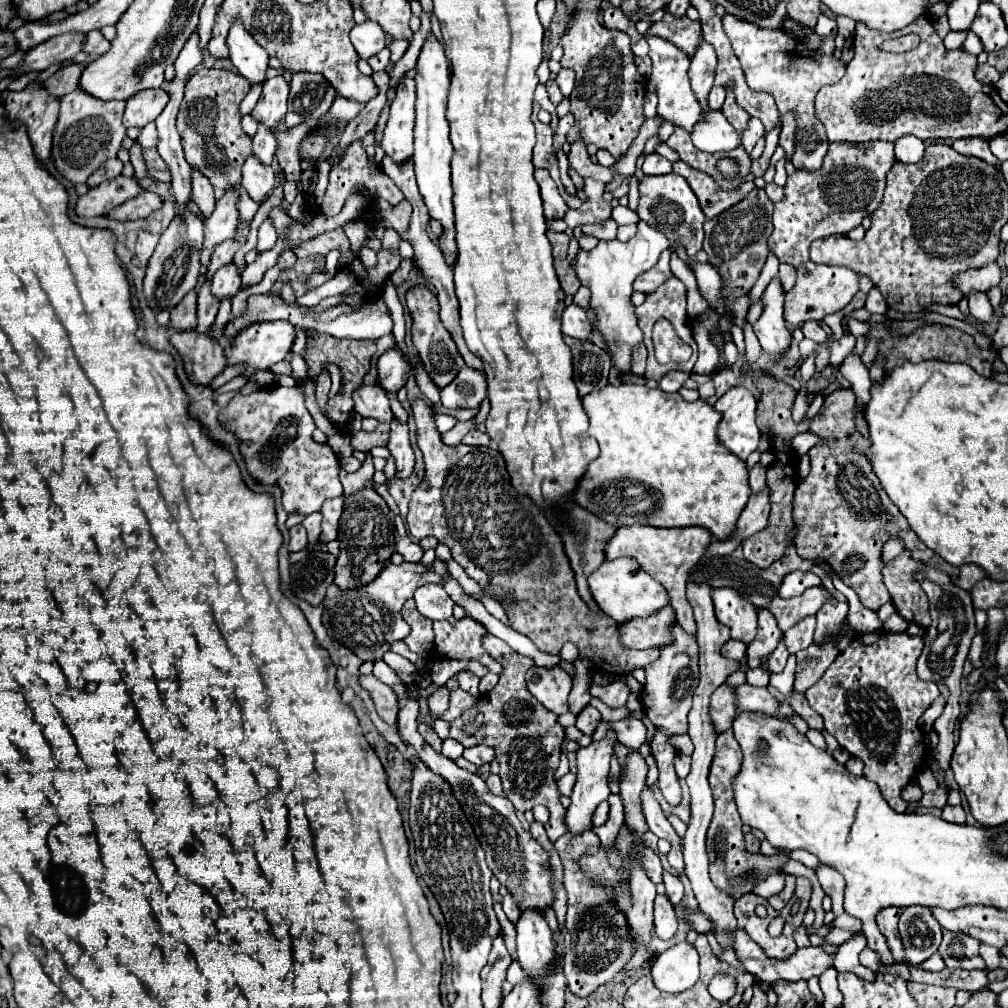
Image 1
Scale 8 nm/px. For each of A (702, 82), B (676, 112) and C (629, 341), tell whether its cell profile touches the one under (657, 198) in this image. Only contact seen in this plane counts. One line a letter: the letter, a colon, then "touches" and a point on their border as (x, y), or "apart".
A: apart
B: apart
C: touches (659, 230)

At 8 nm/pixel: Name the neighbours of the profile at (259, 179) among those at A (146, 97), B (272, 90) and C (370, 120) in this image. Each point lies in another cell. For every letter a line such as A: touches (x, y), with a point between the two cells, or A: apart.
A: apart
B: apart
C: apart

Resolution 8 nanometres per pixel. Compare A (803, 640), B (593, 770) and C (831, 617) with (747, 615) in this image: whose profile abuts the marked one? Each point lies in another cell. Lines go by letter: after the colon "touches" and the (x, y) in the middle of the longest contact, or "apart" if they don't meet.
A: apart
B: apart
C: apart

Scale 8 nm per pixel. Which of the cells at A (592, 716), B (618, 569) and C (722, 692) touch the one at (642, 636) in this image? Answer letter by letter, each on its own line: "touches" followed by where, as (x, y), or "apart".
A: apart
B: touches (642, 616)
C: apart

